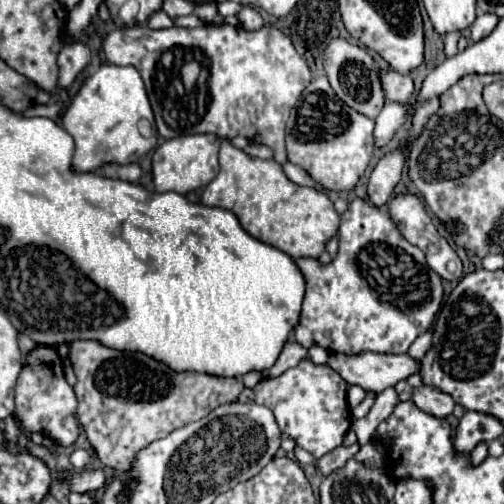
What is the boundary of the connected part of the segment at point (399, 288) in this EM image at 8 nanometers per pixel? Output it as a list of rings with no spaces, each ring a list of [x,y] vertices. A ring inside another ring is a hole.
[[[353,198],[349,202],[349,208],[347,212],[341,216],[341,226],[339,226],[339,252],[337,256],[329,262],[329,264],[321,264],[319,260],[315,258],[299,258],[297,260],[297,266],[303,270],[303,276],[307,278],[307,292],[305,292],[305,300],[303,300],[303,318],[299,322],[299,326],[295,328],[295,340],[305,346],[305,348],[311,348],[311,346],[321,346],[325,348],[327,352],[331,354],[363,354],[363,352],[377,352],[377,354],[405,354],[409,350],[409,346],[413,344],[413,340],[427,332],[435,320],[435,314],[437,310],[441,308],[441,302],[443,302],[443,280],[437,272],[433,272],[429,266],[427,266],[427,260],[425,260],[425,254],[421,248],[413,246],[411,242],[407,242],[403,238],[403,234],[399,232],[397,224],[391,220],[389,216],[389,210],[387,208],[377,208],[375,204],[371,204],[369,200],[361,200],[361,198]]]

